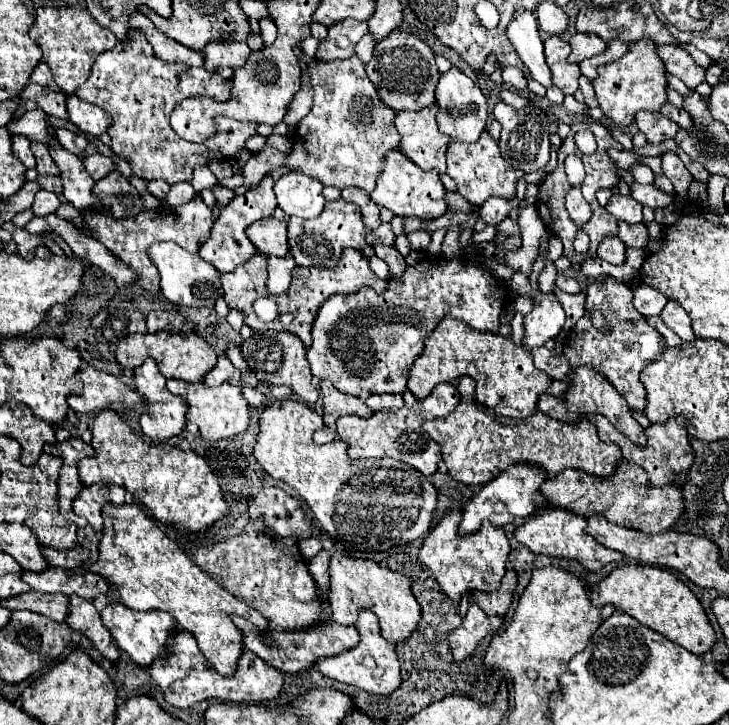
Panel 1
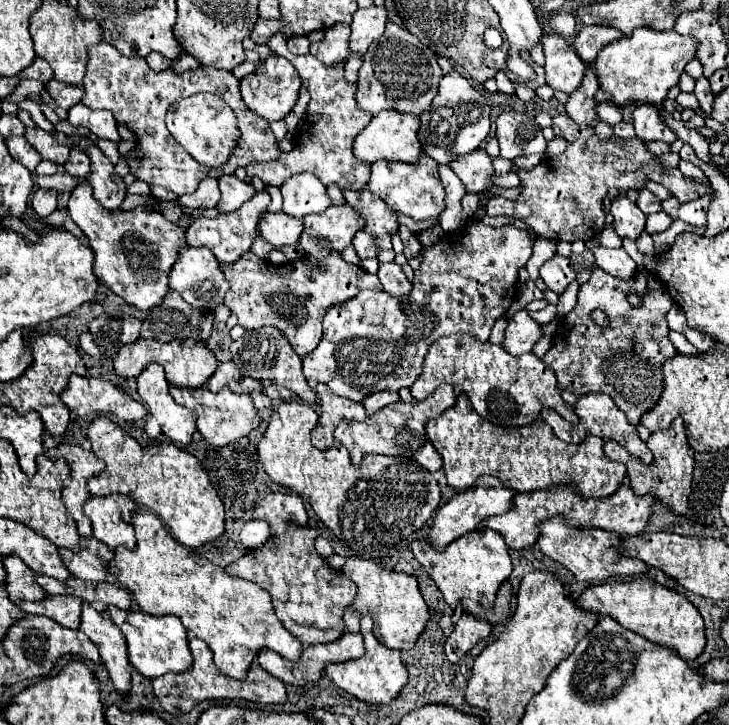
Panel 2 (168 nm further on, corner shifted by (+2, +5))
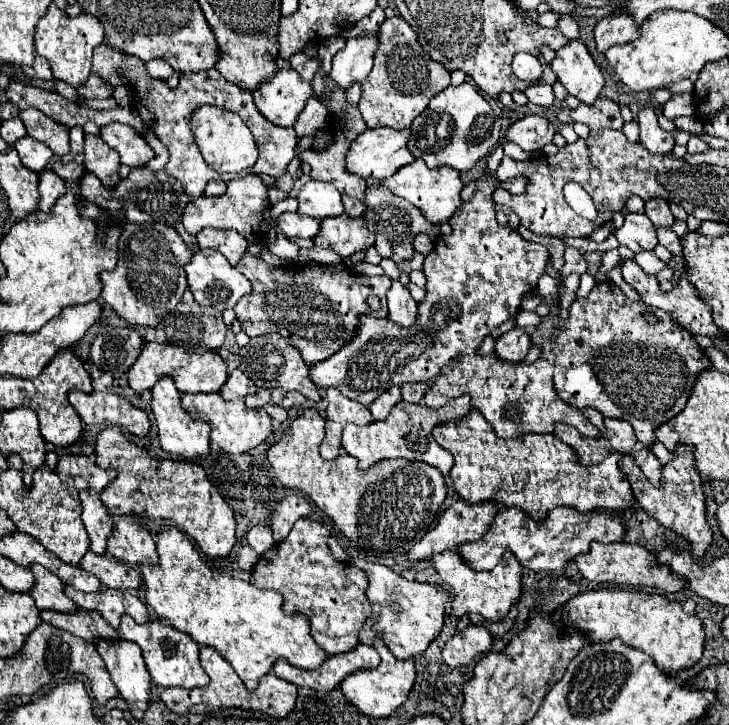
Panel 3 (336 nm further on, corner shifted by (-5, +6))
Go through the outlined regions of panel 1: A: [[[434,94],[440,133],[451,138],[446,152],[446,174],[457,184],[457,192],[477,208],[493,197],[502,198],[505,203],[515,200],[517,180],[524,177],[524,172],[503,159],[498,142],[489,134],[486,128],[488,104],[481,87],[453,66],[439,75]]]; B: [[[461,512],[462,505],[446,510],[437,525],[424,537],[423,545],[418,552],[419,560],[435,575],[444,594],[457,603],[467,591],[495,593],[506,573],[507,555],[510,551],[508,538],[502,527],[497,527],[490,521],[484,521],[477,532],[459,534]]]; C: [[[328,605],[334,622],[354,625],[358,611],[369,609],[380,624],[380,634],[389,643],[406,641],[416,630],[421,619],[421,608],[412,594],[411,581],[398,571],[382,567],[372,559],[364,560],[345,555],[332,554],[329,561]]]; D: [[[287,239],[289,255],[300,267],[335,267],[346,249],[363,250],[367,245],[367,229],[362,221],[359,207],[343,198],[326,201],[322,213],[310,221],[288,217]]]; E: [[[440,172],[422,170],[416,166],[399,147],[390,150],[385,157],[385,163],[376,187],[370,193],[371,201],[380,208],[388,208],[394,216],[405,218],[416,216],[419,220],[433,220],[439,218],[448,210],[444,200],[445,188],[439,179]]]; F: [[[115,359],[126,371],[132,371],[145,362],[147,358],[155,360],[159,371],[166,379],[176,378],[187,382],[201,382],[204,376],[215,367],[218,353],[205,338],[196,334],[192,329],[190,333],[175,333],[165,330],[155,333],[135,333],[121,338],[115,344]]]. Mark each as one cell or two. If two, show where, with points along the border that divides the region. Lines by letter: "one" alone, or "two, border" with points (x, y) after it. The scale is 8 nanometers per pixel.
A: two, border (486, 128), (475, 141), (451, 141)
B: one
C: one
D: one
E: one
F: one

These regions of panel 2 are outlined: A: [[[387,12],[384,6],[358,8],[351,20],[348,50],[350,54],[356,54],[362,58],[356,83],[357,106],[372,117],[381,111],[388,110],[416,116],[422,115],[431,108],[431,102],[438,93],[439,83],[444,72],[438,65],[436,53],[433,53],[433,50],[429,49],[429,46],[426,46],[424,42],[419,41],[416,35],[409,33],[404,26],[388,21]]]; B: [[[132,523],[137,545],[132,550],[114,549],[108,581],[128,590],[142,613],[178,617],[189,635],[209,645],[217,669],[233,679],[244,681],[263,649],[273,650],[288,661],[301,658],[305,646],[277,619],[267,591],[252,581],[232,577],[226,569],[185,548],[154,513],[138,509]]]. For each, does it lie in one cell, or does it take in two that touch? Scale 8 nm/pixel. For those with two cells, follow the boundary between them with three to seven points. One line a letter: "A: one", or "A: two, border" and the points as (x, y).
A: two, border (388, 21), (383, 31), (365, 50), (362, 57)
B: one

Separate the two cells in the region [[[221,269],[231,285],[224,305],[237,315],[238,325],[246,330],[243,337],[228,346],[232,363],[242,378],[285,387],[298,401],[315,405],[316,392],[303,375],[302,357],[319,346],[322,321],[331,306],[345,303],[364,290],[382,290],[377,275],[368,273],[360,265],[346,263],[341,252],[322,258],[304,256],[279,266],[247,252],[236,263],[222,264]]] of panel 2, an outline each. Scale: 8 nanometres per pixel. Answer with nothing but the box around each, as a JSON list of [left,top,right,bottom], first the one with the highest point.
[[221,252,382,358],[228,327,317,404]]

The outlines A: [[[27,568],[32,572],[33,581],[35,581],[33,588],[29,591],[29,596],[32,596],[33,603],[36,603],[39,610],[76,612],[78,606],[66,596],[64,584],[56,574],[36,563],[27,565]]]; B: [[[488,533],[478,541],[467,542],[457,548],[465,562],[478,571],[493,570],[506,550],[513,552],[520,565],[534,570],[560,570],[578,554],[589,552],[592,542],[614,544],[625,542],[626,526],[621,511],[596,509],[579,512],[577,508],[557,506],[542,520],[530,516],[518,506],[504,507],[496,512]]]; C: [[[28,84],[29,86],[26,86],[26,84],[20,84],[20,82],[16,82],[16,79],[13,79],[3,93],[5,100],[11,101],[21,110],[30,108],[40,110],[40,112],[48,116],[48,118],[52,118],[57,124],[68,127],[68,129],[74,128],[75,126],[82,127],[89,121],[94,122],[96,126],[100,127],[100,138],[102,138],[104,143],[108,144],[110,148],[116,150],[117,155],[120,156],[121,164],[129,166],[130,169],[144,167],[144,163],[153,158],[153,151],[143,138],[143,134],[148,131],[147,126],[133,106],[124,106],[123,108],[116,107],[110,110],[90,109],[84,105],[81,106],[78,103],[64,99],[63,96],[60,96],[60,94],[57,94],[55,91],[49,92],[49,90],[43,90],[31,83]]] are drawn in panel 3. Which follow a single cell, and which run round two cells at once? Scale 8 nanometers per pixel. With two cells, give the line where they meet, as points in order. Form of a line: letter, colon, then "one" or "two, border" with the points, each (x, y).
A: one
B: one
C: two, border (100, 127), (110, 121), (117, 121), (130, 125), (142, 135)

